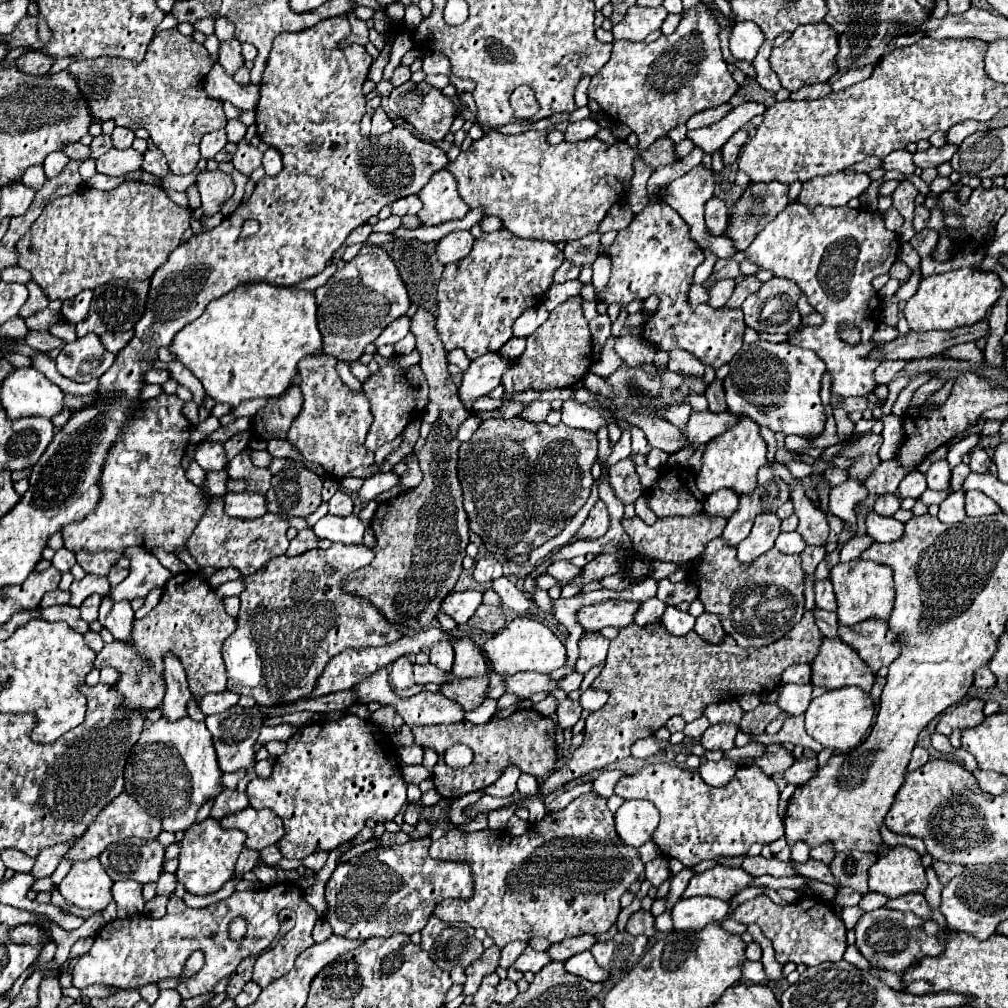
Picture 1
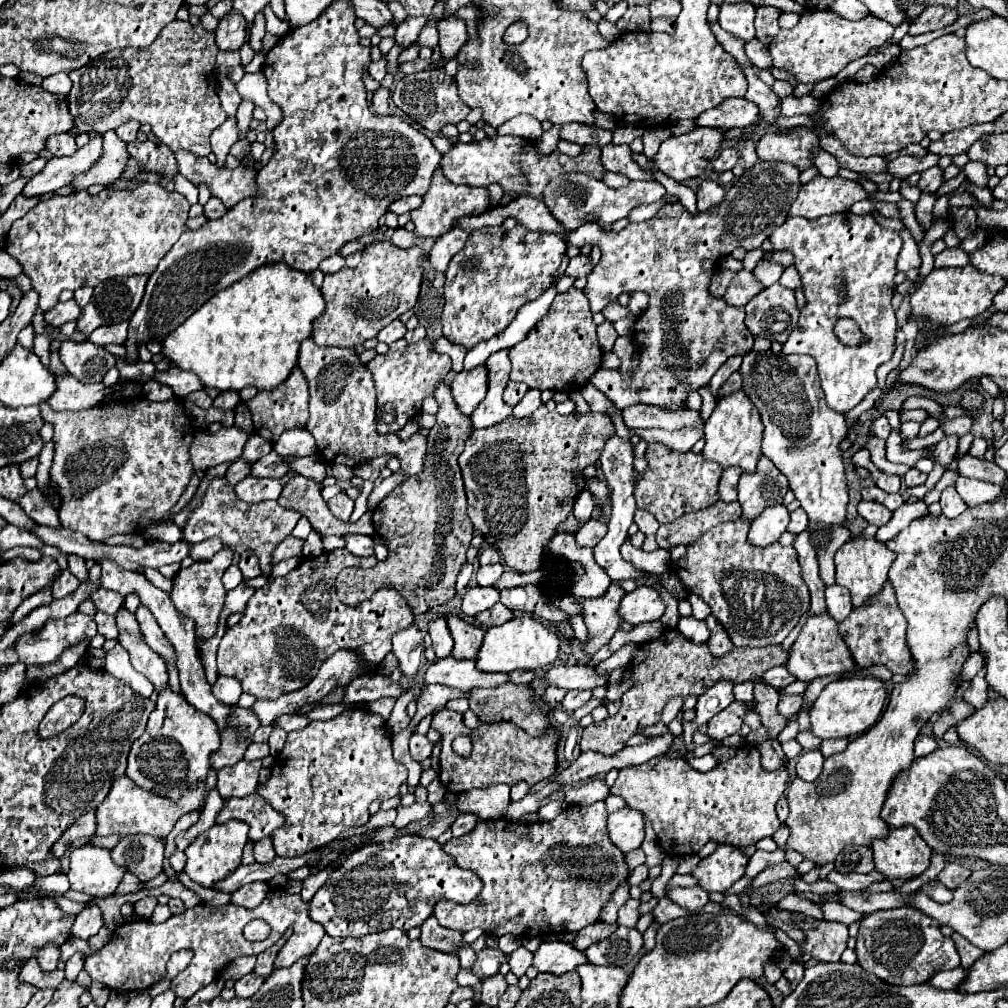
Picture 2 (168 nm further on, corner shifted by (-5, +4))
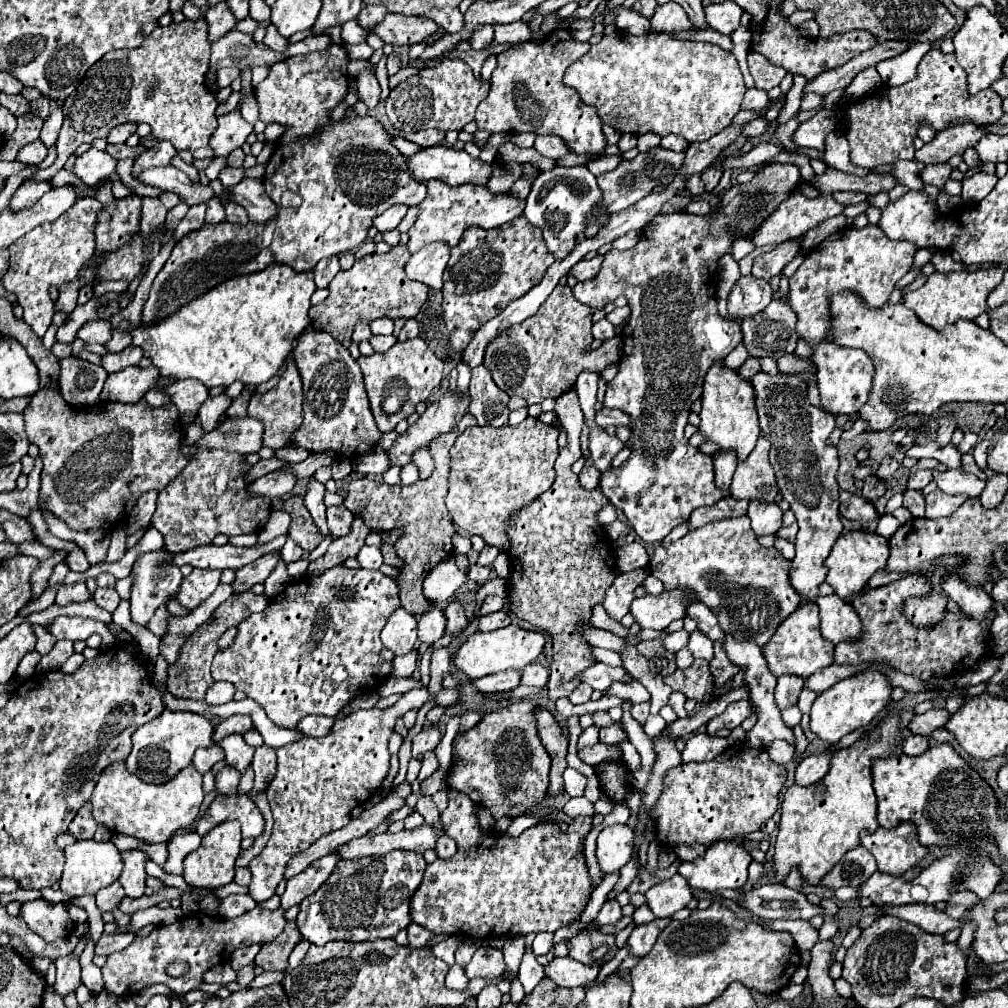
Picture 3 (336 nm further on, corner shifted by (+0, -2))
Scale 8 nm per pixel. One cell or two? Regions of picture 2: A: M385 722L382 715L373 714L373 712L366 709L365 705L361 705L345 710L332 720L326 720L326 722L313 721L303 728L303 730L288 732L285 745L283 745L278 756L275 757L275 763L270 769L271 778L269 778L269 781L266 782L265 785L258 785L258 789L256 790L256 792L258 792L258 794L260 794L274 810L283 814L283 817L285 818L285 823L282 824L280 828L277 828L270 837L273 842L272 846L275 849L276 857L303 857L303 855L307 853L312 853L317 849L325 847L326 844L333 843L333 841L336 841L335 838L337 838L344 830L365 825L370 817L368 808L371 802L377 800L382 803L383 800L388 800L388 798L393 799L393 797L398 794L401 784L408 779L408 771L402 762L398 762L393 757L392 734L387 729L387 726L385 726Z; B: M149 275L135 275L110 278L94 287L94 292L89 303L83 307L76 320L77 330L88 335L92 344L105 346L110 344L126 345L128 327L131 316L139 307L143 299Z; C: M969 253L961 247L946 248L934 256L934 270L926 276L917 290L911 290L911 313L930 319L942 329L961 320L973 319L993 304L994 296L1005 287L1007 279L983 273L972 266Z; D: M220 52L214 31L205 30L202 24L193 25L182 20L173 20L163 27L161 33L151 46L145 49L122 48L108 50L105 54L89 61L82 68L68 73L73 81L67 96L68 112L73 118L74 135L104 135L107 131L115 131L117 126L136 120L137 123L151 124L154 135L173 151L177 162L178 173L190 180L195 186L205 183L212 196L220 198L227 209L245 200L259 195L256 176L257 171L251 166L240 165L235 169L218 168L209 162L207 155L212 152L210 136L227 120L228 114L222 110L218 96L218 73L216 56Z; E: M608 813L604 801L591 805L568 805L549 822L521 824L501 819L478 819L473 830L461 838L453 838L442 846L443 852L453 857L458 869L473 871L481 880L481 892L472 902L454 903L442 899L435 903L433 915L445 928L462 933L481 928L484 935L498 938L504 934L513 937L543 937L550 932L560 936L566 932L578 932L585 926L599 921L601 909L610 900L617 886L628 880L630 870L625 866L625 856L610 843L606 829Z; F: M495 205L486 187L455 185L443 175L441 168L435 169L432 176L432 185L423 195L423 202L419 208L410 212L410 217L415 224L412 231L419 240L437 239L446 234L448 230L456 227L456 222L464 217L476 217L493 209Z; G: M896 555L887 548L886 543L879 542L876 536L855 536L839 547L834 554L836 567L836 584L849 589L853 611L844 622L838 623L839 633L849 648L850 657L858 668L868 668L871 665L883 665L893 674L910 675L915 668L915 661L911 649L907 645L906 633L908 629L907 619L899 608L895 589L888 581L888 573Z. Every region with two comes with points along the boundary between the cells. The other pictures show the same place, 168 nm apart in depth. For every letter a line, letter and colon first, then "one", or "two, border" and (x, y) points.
A: one
B: two, border (127, 321), (123, 320), (116, 323), (99, 325), (87, 334)
C: two, border (970, 264), (967, 263), (959, 267), (943, 266), (934, 268)
D: two, border (173, 151), (180, 148), (189, 149), (197, 155), (205, 157)
E: one
F: one
G: two, border (887, 580), (879, 590), (853, 608)

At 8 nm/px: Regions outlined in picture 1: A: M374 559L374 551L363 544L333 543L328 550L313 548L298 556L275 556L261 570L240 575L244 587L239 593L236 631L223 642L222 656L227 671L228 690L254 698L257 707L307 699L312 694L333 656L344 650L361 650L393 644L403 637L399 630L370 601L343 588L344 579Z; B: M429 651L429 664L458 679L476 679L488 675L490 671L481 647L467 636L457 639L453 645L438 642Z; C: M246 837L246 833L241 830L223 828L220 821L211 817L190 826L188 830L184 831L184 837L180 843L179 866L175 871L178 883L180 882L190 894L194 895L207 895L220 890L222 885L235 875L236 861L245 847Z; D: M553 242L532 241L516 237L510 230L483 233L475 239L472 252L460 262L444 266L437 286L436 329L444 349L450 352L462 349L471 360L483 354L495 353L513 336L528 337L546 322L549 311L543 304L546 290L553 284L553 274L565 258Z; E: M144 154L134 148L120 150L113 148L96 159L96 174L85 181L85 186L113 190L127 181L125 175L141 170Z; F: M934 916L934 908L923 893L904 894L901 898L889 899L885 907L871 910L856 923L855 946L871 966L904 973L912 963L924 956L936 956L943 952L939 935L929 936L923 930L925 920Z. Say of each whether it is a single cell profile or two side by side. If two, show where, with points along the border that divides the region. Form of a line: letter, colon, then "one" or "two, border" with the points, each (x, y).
A: one
B: two, border (453, 645), (454, 657), (450, 673)
C: one
D: two, border (542, 303), (540, 302), (527, 309), (514, 322), (512, 326), (513, 335)
E: two, border (97, 172), (109, 176), (124, 175)
F: two, border (885, 907), (892, 907), (901, 911), (912, 911), (924, 920)

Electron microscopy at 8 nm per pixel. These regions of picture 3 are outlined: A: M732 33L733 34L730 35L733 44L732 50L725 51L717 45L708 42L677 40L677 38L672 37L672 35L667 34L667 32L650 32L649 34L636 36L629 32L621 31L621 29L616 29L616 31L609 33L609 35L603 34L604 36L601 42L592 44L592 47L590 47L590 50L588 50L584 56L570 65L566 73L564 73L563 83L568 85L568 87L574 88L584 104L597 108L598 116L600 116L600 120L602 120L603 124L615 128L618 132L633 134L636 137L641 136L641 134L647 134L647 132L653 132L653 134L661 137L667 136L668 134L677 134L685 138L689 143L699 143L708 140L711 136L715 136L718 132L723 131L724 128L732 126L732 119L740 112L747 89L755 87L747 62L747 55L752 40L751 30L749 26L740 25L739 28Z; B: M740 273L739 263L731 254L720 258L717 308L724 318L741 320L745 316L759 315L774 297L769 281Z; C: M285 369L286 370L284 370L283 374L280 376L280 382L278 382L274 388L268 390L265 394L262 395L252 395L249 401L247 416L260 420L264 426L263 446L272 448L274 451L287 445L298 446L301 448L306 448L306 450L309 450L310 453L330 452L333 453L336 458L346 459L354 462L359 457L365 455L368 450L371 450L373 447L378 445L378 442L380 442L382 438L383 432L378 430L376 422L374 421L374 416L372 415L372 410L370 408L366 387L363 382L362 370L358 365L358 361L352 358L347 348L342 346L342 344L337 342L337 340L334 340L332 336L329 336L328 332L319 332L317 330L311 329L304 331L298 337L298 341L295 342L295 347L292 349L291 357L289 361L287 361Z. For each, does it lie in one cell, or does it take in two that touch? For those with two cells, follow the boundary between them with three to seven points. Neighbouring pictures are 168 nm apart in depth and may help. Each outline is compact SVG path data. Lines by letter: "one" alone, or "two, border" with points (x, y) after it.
A: two, border (731, 51), (741, 72), (743, 84), (747, 88)
B: two, border (741, 277), (731, 286), (726, 298), (726, 310), (738, 319)
C: two, border (290, 357), (302, 382), (303, 418), (291, 434), (289, 444)

